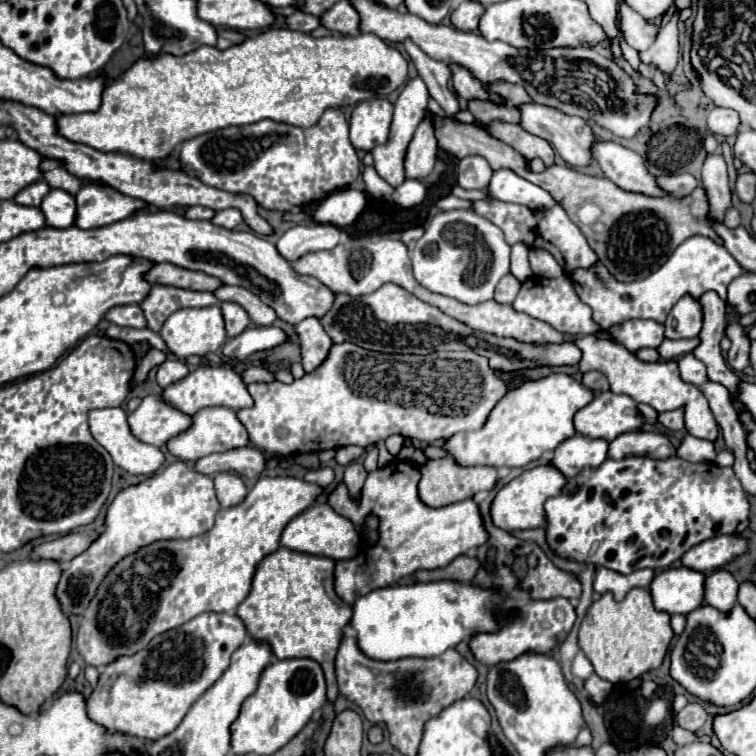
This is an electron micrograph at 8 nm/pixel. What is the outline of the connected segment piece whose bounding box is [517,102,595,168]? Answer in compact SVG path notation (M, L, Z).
M527 102L527 104L521 104L517 106L521 118L519 118L519 126L523 130L527 130L529 134L533 136L539 136L543 140L547 140L555 152L571 166L587 166L589 164L589 146L593 146L593 132L591 128L587 126L587 122L583 118L577 118L577 116L567 116L567 114L561 114L559 110L553 110L549 106L541 106L541 104L535 104L535 102Z

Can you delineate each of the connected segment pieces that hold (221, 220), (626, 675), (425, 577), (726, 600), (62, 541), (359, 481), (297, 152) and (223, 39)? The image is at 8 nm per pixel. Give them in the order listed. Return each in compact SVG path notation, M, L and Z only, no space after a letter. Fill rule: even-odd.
M227 208L227 210L217 212L211 222L217 224L217 226L223 226L227 230L233 230L237 224L243 222L243 216L241 216L241 212L237 208Z
M633 588L621 602L617 602L613 594L603 594L593 602L579 628L579 646L591 660L599 678L619 684L631 682L641 678L645 672L659 668L673 636L671 616L655 610L647 588Z
M459 556L445 568L417 570L413 576L417 582L435 582L441 578L457 578L457 582L471 582L479 570L479 560L475 556Z
M717 570L705 580L705 602L727 614L737 604L737 590L739 582L727 570Z
M71 532L67 536L59 536L57 540L45 542L37 546L31 554L31 558L45 558L45 560L57 560L57 562L71 562L81 552L85 552L95 540L99 532Z
M351 462L345 468L345 486L349 488L349 496L359 502L361 500L361 490L363 490L363 482L367 478L367 470L363 468L363 464L359 462Z
M329 108L323 112L319 122L311 128L297 128L289 124L277 124L269 120L255 122L253 126L229 126L217 132L201 134L191 140L185 140L179 148L183 162L183 172L199 178L203 184L237 194L249 194L257 200L259 206L267 210L291 210L313 200L321 200L327 194L341 190L355 182L359 176L359 156L349 142L349 124L339 108Z
M219 30L219 42L217 42L217 48L219 50L225 50L225 48L231 48L235 44L241 44L247 36L243 32L237 32L237 30Z

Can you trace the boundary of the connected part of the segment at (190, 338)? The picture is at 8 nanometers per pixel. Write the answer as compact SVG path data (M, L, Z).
M209 306L209 308L181 308L177 312L173 312L163 328L161 328L161 338L167 342L167 346L171 348L171 352L185 360L187 356L203 356L207 352L217 352L225 340L227 340L227 334L225 334L225 326L223 326L223 314L221 314L221 308L219 306Z

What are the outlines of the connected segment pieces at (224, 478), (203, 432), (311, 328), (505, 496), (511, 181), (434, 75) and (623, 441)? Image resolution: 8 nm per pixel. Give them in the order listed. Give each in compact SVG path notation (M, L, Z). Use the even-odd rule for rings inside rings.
M221 472L221 474L215 474L213 480L215 480L215 490L217 490L217 498L221 502L221 508L237 506L247 496L247 486L237 474Z
M205 408L199 410L193 416L193 424L189 430L179 434L177 438L171 438L167 442L167 448L173 456L187 460L187 462L197 462L203 456L209 456L213 452L227 452L233 448L243 448L249 444L249 432L245 426L239 422L237 412L231 408Z
M315 316L301 320L295 326L295 330L297 330L299 342L301 342L301 364L303 364L305 372L313 372L327 360L333 342L325 334L319 318L315 318Z
M537 466L531 470L525 470L519 478L511 480L507 486L503 486L491 506L491 518L495 526L501 526L503 530L529 530L529 528L541 528L545 526L545 500L549 496L561 494L565 488L567 478L555 468L555 466Z
M497 170L491 178L491 184L487 190L503 202L515 202L523 204L531 210L545 210L555 206L555 198L543 190L541 186L517 176L513 170Z
M409 38L403 42L407 54L411 56L417 72L421 78L425 78L425 84L429 86L429 94L433 100L443 108L447 118L455 120L455 114L461 110L457 98L449 90L449 80L451 80L451 68L445 66L443 62L433 62L417 44L413 44Z
M629 432L629 434L621 434L617 436L611 444L609 444L609 458L613 460L623 460L627 456L649 456L649 458L657 458L661 456L659 450L669 446L669 456L675 456L675 448L669 442L667 436L659 434L659 432Z

